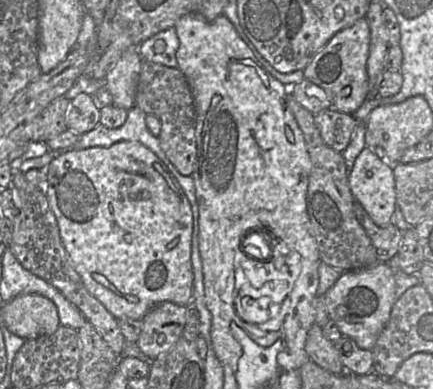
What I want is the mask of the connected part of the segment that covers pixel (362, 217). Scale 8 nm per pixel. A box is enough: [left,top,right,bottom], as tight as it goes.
[354,201,403,262]

